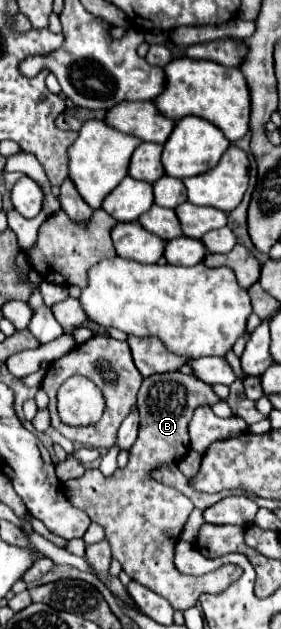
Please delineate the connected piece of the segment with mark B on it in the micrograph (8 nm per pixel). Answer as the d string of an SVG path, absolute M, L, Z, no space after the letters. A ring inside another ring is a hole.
M166 372L144 378L138 392L140 432L132 444L128 466L116 470L110 478L102 476L100 470L88 468L84 476L64 484L66 498L76 508L84 508L84 512L90 514L90 520L106 530L112 558L122 564L122 570L132 580L170 600L176 610L196 606L198 596L204 592L222 592L222 588L242 574L238 566L224 566L222 570L210 572L208 578L190 578L174 568L174 544L178 542L194 504L182 492L150 478L150 472L158 468L158 464L178 464L184 458L190 444L188 422L198 406L208 404L208 398L216 398L214 390L194 376Z

